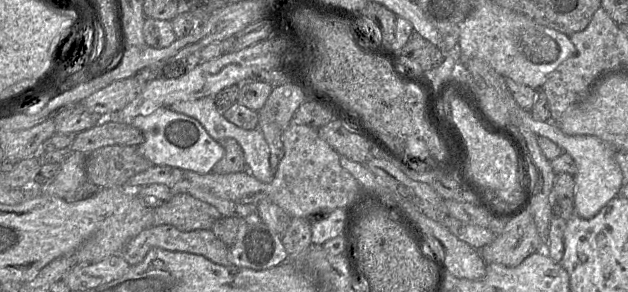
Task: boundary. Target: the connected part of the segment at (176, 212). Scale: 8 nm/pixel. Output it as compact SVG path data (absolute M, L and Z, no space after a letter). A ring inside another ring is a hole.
M173 193L170 200L152 209L153 225L171 225L180 231L211 230L213 224L222 217L212 205L200 201L186 193Z

